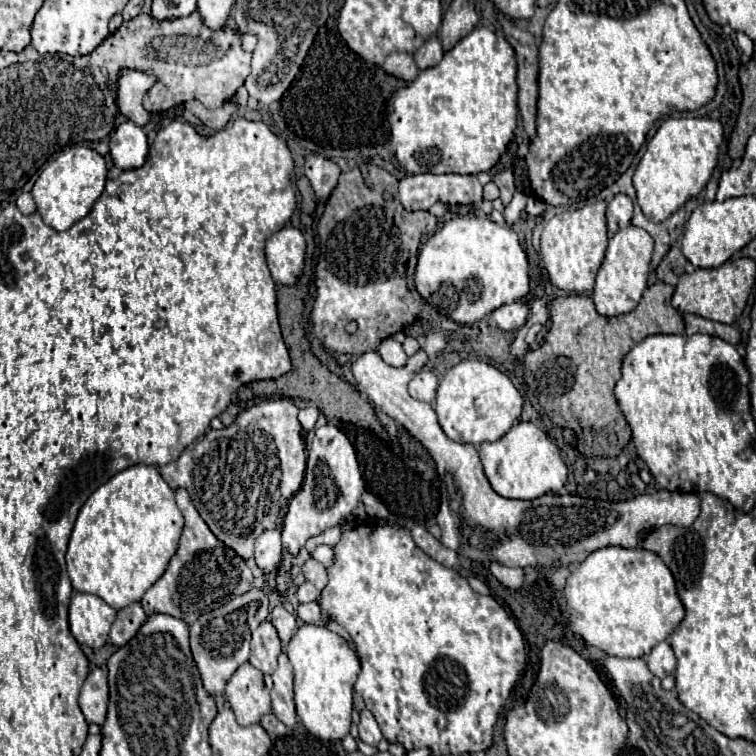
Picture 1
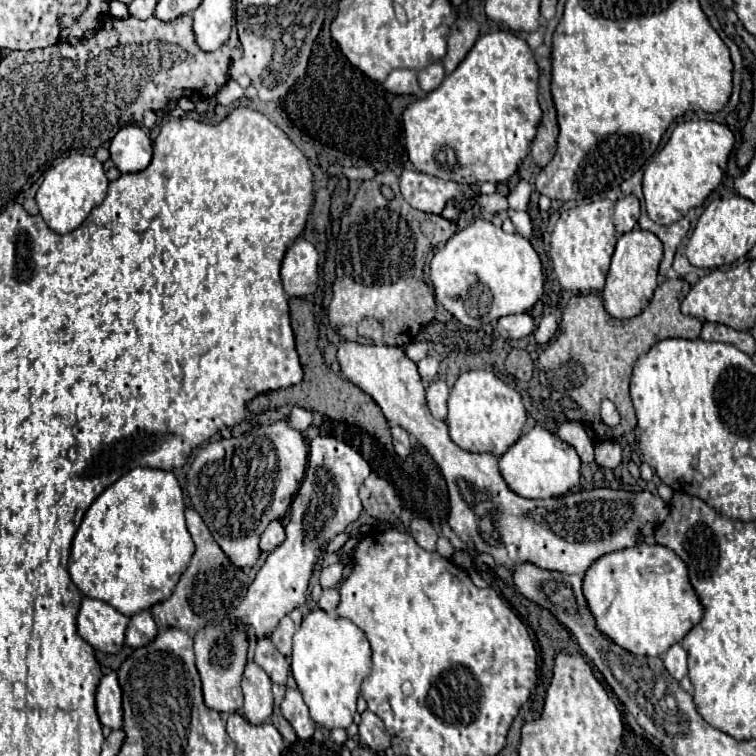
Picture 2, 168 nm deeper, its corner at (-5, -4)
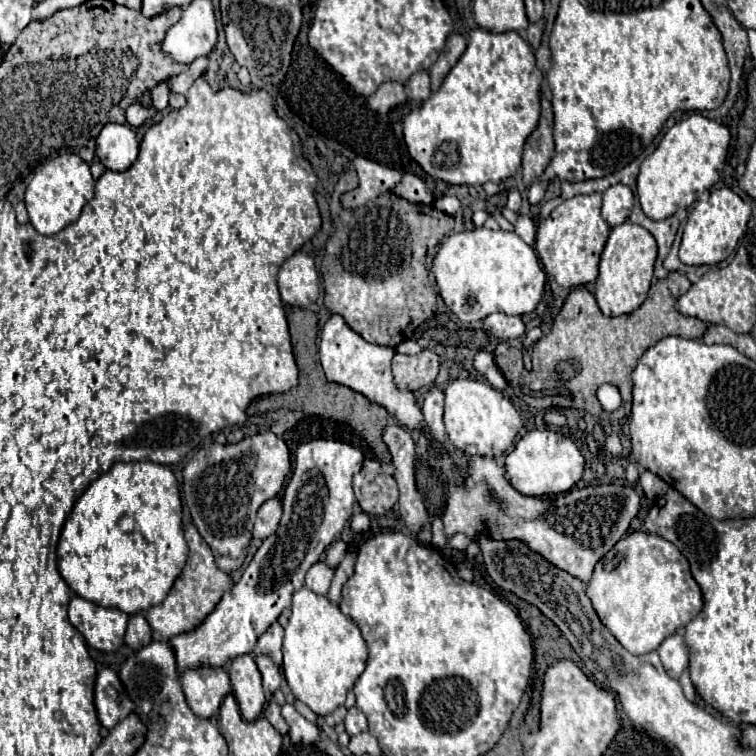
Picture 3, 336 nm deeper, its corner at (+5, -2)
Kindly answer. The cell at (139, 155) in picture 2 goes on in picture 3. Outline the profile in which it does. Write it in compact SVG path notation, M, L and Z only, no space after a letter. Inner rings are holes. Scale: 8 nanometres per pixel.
M109 122L97 136L97 156L107 170L127 170L139 154L139 138L127 124Z

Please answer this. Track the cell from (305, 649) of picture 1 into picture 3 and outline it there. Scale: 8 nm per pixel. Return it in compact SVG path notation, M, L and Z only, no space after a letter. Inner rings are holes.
M307 588L297 590L293 594L291 616L283 636L283 674L293 696L303 704L307 704L317 716L325 718L327 714L335 712L339 706L345 704L345 696L365 670L365 664L367 664L367 646L357 624L351 618L343 616L341 610L335 604L331 604L325 596L317 596Z

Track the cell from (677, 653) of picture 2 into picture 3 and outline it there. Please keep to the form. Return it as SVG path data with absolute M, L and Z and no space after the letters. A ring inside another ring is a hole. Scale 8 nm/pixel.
M673 634L667 640L663 640L663 644L659 646L659 656L661 656L665 672L669 672L669 676L679 678L681 672L687 670L689 652L687 652L687 646L685 646L681 634Z

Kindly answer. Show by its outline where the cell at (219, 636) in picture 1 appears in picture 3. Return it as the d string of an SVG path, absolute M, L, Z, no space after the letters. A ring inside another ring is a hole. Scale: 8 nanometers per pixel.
M201 666L197 670L185 670L181 674L181 684L191 710L201 718L215 716L223 698L231 694L229 674L219 666Z

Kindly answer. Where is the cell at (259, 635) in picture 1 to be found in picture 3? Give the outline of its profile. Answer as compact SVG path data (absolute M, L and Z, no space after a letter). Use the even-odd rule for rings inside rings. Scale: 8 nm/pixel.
M263 654L255 656L255 662L257 662L259 672L261 672L261 676L263 676L263 688L265 688L267 692L275 692L275 690L281 686L281 680L283 680L281 668L275 666L273 660L269 660L269 656L263 656Z

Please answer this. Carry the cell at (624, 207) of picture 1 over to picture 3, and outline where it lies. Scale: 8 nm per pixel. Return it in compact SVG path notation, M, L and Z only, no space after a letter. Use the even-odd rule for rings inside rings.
M615 184L603 192L603 220L615 228L629 218L633 210L633 192L625 184Z

